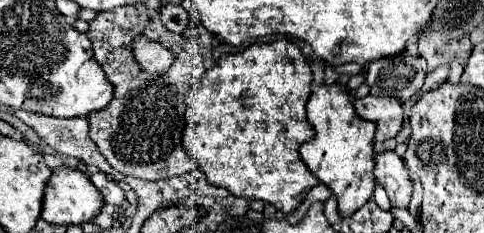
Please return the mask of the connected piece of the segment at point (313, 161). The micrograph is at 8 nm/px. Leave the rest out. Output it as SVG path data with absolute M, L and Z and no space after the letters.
M315 85L307 103L307 117L313 125L315 137L303 147L299 147L301 159L307 169L325 183L337 199L337 211L341 217L351 217L367 199L373 197L375 177L375 151L373 151L373 135L375 123L363 121L355 115L351 95L347 87L341 85Z

